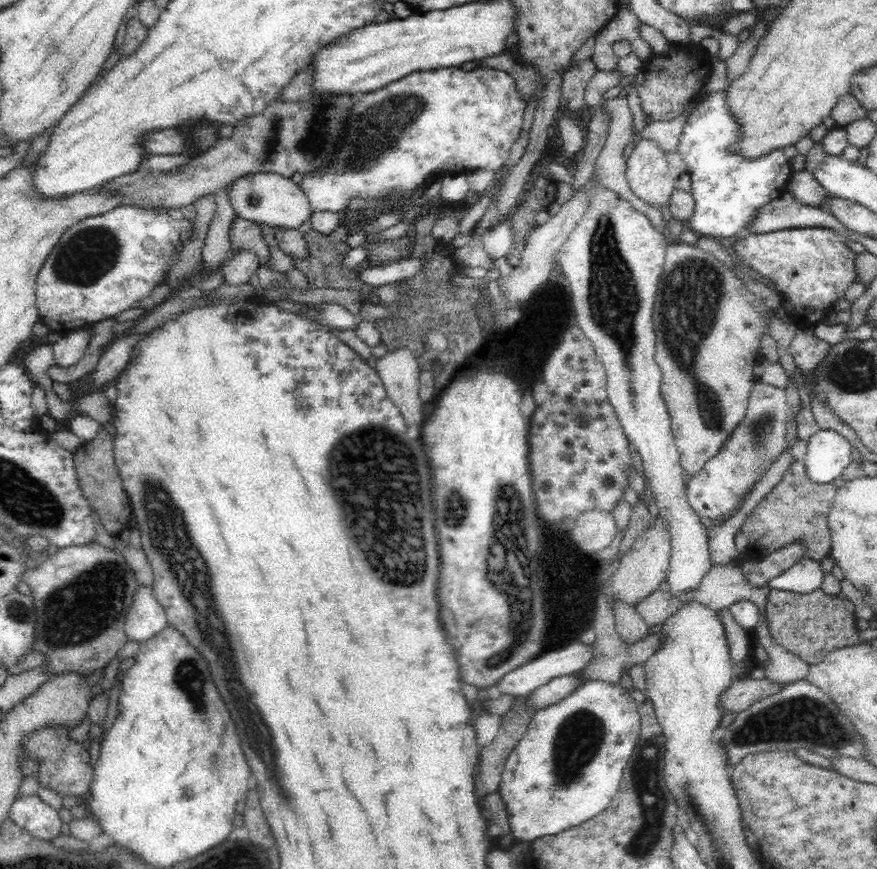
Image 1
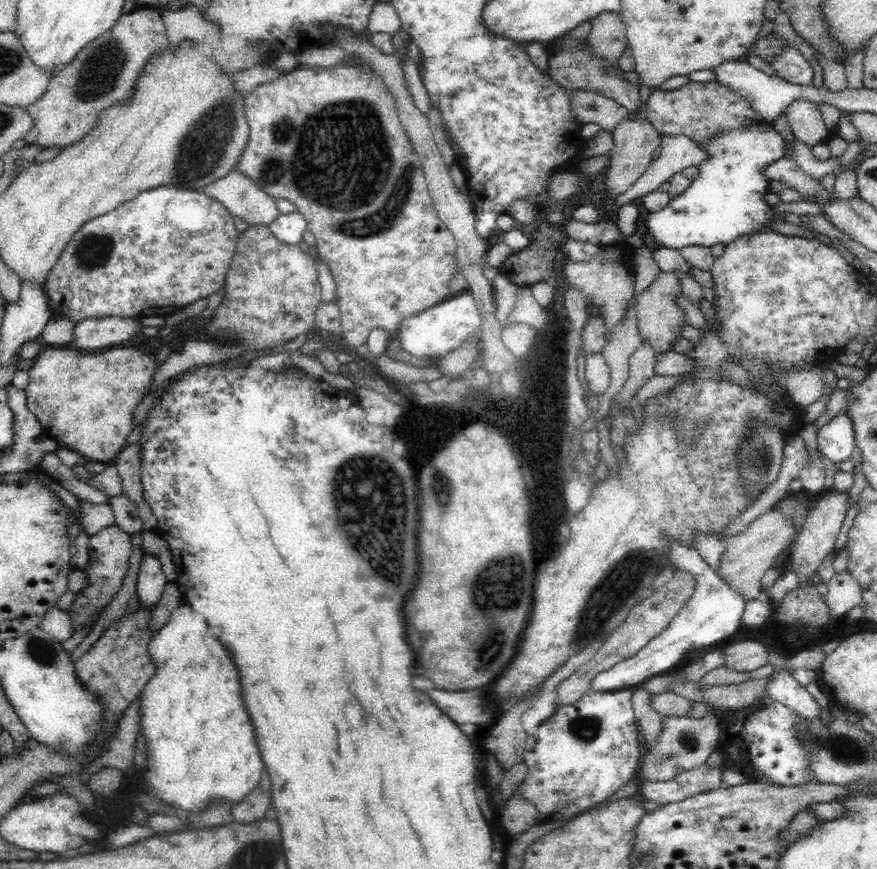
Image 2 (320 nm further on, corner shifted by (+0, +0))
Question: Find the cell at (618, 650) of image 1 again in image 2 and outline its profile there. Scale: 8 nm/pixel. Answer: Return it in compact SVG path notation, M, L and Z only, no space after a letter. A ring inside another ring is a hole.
M734 642L722 648L725 666L738 672L752 672L768 664L770 648L760 642Z

